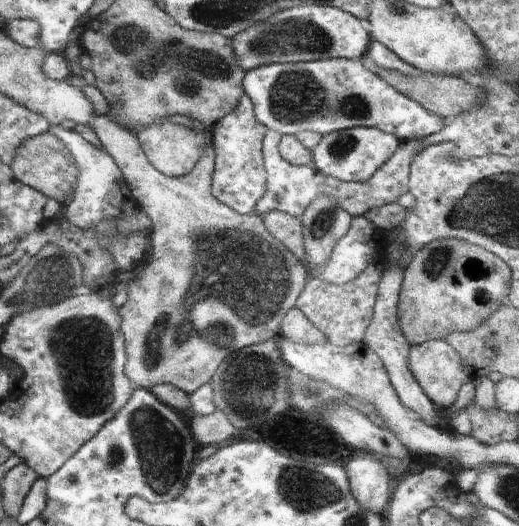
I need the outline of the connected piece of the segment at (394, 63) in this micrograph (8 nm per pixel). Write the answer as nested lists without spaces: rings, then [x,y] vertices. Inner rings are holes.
[[[371,40],[368,45],[368,50],[365,55],[361,57],[362,64],[373,73],[377,73],[379,68],[387,68],[388,70],[395,70],[407,75],[421,76],[423,71],[406,61],[399,59],[392,51],[389,51],[382,43]]]

